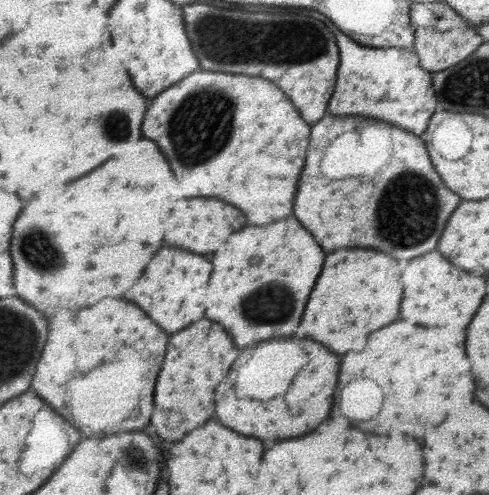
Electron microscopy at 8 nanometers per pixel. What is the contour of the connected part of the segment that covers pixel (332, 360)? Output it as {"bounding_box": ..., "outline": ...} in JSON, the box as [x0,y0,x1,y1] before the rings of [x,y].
{"bounding_box":[217,338,341,438],"outline":[[[309,338],[299,340],[299,344],[305,348],[305,352],[311,358],[311,364],[307,364],[297,376],[291,386],[291,390],[285,396],[279,396],[269,402],[251,400],[251,398],[237,398],[235,394],[235,382],[237,382],[237,370],[223,380],[217,388],[217,418],[221,424],[227,424],[227,428],[235,428],[237,432],[243,432],[247,436],[257,438],[297,438],[303,434],[311,434],[319,428],[319,424],[331,414],[333,396],[339,384],[339,370],[341,370],[341,358],[331,352],[327,346],[313,342]]]}

